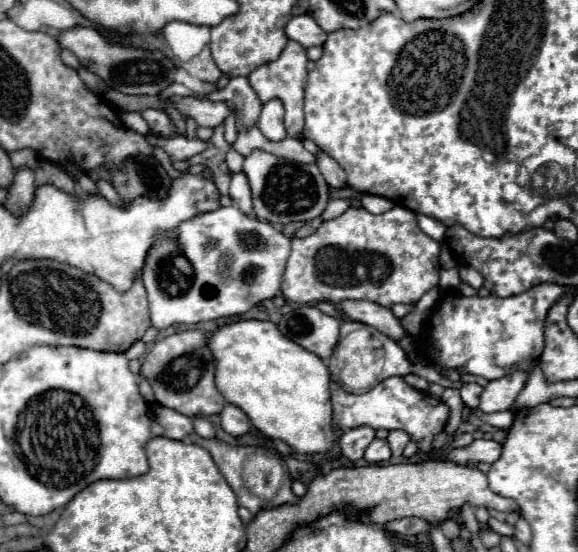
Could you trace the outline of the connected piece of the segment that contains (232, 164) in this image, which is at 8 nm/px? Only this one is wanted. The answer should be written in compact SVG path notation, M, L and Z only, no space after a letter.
M231 149L231 151L227 153L225 163L227 163L229 173L239 173L239 171L241 171L241 167L243 167L243 155L239 155L235 149Z

